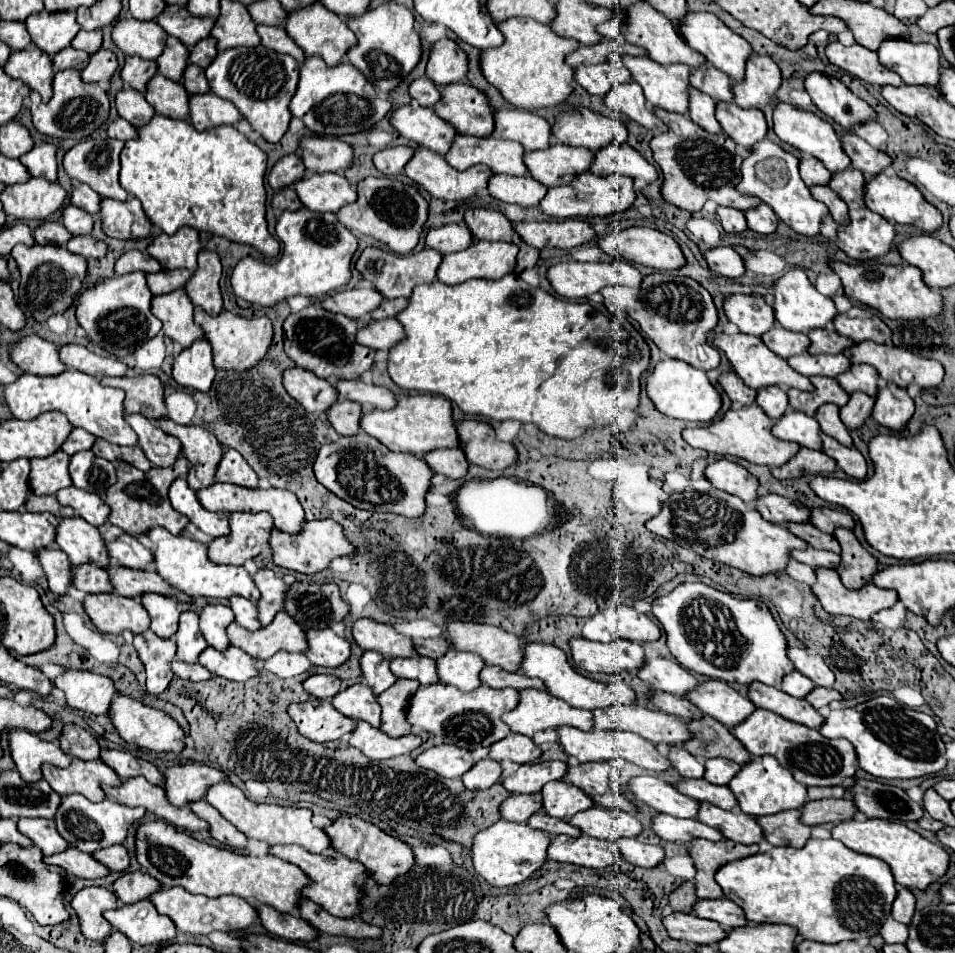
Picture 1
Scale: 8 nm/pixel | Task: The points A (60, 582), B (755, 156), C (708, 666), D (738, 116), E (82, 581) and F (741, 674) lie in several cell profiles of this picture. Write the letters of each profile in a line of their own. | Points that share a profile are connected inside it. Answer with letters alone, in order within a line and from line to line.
A
B
C F
D
E

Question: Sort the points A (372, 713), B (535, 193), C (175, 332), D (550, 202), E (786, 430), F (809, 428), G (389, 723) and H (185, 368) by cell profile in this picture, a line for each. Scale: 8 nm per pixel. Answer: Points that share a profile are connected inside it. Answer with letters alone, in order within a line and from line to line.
A
B
C
D
E F
G
H

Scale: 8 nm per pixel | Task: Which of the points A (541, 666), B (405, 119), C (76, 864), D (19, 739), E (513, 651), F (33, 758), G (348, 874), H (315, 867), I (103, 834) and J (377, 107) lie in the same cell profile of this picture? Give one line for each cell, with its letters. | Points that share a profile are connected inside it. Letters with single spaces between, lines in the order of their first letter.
A
B
C
D F
E
G H
I
J

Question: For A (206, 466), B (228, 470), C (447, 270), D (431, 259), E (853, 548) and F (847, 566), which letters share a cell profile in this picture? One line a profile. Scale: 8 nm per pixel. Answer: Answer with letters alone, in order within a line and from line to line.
A
B
C
D
E F

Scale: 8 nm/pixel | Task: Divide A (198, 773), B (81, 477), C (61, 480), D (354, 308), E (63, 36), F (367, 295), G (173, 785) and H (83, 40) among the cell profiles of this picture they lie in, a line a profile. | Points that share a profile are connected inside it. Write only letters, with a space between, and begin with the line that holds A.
A G
B
C
D F
E
H

